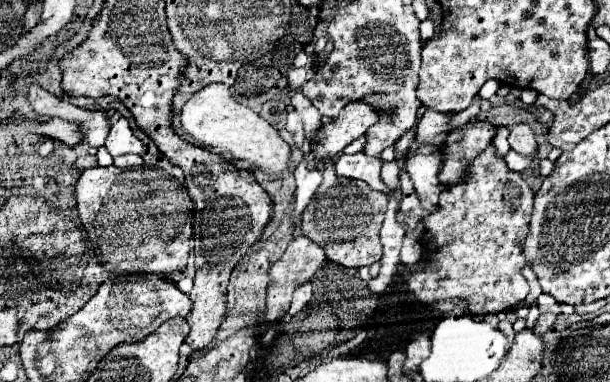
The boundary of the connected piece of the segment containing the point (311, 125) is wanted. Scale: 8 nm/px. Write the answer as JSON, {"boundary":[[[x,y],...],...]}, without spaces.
{"boundary":[[[297,92],[293,98],[291,98],[291,106],[301,114],[303,118],[304,132],[307,139],[313,139],[321,128],[321,116],[319,112],[315,110],[315,106],[301,94]]]}

